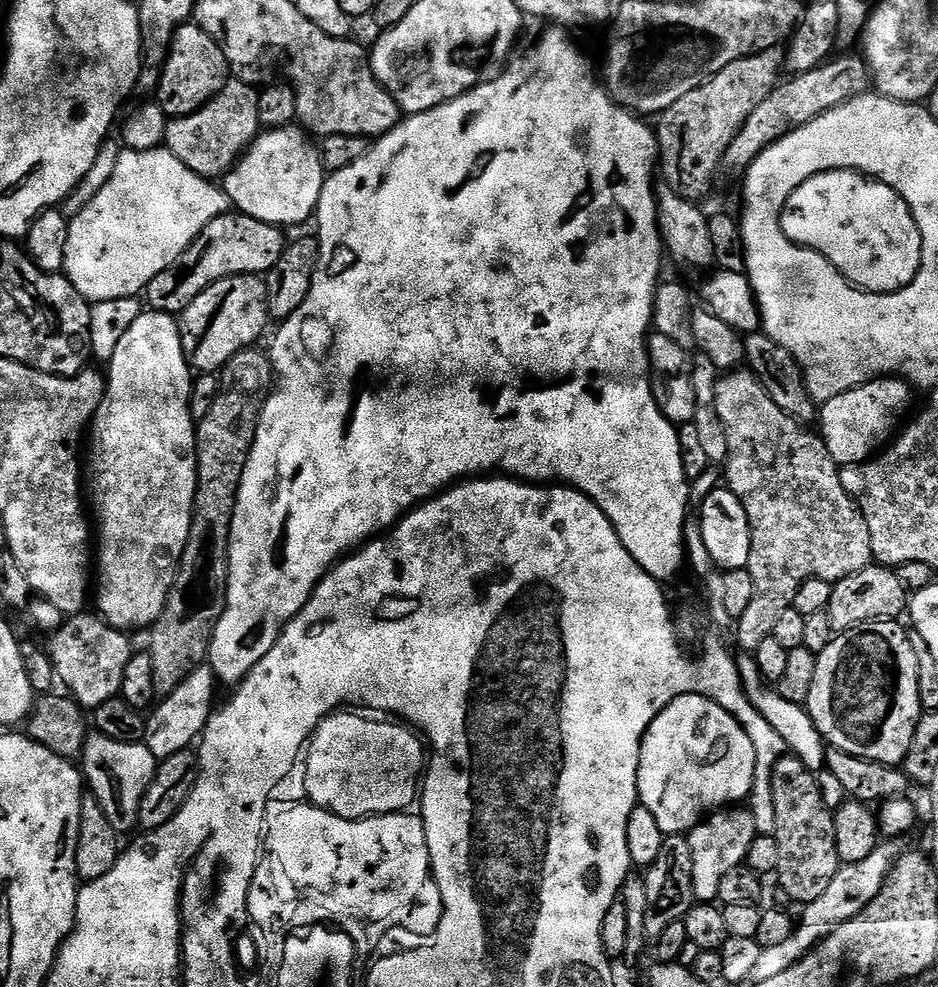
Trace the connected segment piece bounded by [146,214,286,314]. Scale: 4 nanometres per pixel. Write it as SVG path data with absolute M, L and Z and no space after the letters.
M229 214L214 218L210 226L202 230L202 234L188 247L180 259L172 264L158 278L154 278L147 286L147 307L154 312L179 314L209 288L227 276L254 276L266 274L282 258L286 247L286 234L283 227L276 227L257 218L241 214Z

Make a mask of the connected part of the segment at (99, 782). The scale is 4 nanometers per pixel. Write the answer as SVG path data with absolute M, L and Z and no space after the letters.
M93 731L86 738L82 753L82 775L95 796L102 810L110 818L110 826L118 834L125 834L140 822L142 798L156 777L158 761L147 745L130 742L114 742L114 738L106 738L101 732Z

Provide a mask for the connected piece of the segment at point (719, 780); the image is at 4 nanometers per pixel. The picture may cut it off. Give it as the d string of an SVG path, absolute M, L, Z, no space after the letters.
M679 696L646 730L640 747L636 795L642 807L654 814L662 831L678 836L691 832L713 810L747 801L755 773L754 746L743 726L705 696Z

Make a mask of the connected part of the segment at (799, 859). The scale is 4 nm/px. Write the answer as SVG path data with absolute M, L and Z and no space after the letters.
M785 754L772 767L772 794L774 796L774 826L776 827L776 845L778 846L778 866L775 879L780 879L780 888L797 906L814 902L829 888L834 874L840 869L838 842L834 839L834 812L828 808L822 798L817 773L810 772L797 756Z

